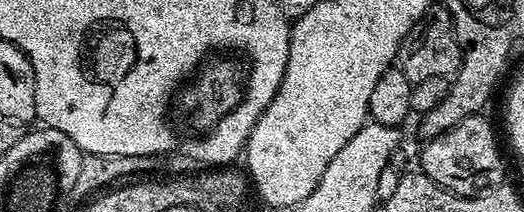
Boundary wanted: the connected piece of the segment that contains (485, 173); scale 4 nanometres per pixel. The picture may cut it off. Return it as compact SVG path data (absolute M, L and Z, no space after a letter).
M484 114L462 118L450 131L431 137L425 144L428 145L421 150L420 160L418 156L419 171L457 196L471 196L505 179L504 156L496 132Z

